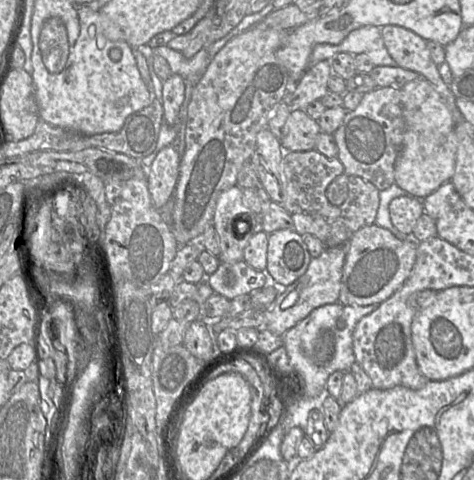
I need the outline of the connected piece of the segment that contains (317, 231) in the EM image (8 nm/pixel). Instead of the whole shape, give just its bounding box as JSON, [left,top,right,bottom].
[282,149,379,248]

